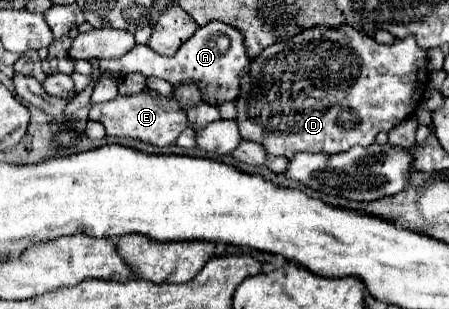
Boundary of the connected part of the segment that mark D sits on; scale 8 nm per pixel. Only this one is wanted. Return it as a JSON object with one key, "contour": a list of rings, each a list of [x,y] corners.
{"contour":[[[314,26],[292,40],[268,46],[252,60],[248,74],[240,82],[236,122],[244,140],[262,144],[272,156],[290,158],[298,152],[338,154],[356,144],[372,144],[380,130],[390,132],[400,120],[412,116],[426,86],[426,50],[418,48],[412,36],[386,46],[350,26]]]}

